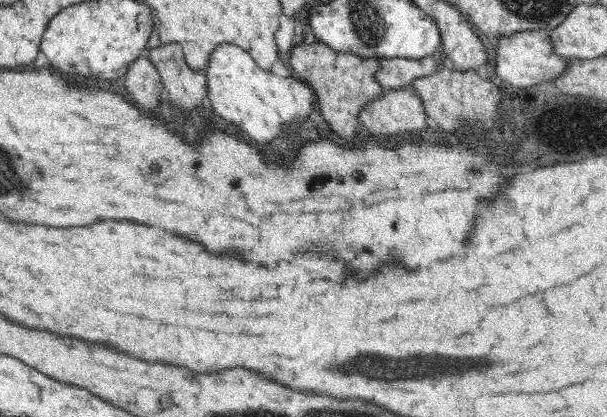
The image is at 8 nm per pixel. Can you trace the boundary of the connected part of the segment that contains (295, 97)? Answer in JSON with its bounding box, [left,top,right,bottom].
[204,45,315,144]

